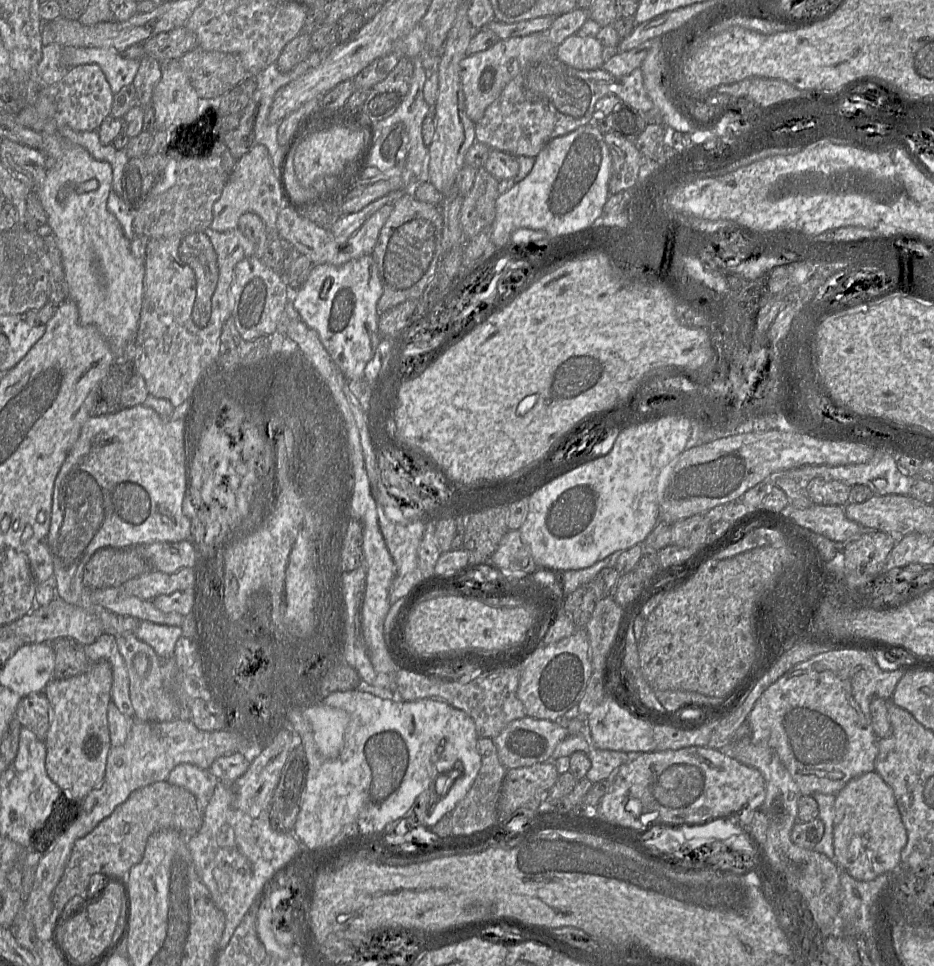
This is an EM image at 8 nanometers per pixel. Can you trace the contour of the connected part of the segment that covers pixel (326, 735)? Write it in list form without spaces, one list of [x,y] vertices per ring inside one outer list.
[[[320,705],[306,709],[306,714],[320,753],[329,759],[337,758],[344,746],[347,712]]]

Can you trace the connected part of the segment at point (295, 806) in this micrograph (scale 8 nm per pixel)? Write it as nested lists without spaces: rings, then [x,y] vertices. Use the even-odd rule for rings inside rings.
[[[302,745],[289,754],[279,783],[269,804],[270,826],[281,833],[292,833],[301,808],[308,775],[308,761]]]

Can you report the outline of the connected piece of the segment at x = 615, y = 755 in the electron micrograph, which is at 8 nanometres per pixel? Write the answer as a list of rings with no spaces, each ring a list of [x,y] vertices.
[[[591,746],[587,753],[591,761],[591,767],[587,772],[585,778],[592,783],[597,783],[606,779],[613,770],[622,764],[636,758],[642,753],[625,753],[622,751],[604,750],[595,746]]]

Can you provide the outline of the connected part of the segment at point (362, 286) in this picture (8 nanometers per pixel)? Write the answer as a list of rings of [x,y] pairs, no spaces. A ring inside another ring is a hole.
[[[364,255],[341,266],[313,265],[305,284],[296,293],[296,311],[310,328],[317,331],[322,344],[347,379],[364,378],[364,369],[374,356],[381,340],[377,312],[377,302],[381,295],[382,284],[372,255]]]

